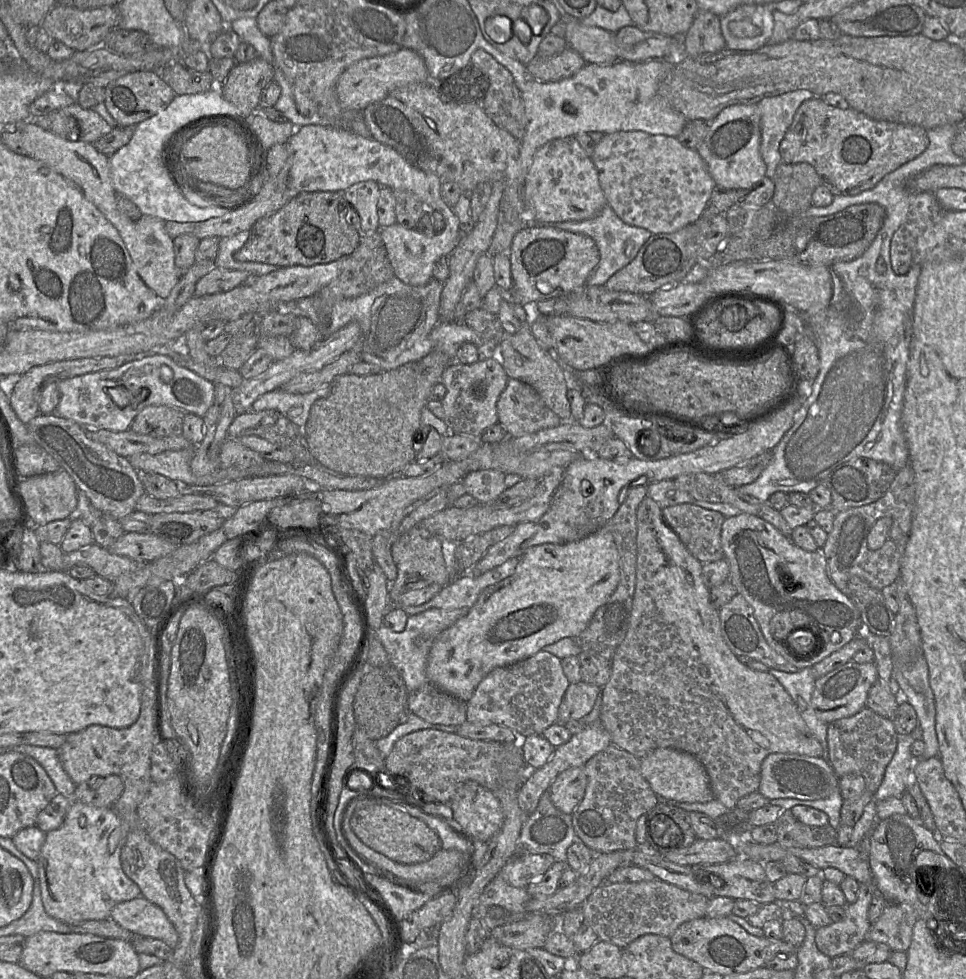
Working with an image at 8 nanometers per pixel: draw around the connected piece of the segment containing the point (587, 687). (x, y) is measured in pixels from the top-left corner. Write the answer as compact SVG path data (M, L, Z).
M584 681L570 684L559 706L556 723L564 726L570 720L582 719L594 707L601 690Z

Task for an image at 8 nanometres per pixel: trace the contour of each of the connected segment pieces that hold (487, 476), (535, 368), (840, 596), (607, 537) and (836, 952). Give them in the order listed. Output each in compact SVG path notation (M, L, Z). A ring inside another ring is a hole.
M478 470L467 474L461 481L466 494L473 496L479 504L489 504L506 489L505 475L497 470Z
M537 302L523 306L527 312L527 321L522 323L521 329L513 335L504 335L498 347L498 358L509 379L522 381L533 387L541 396L545 404L560 418L571 418L570 405L567 399L567 383L562 367L534 339L530 328L540 313L536 307Z
M741 512L736 516L726 518L722 525L721 544L724 552L724 558L728 561L730 567L730 582L736 588L738 594L741 594L754 610L754 617L757 620L762 634L768 645L782 656L786 661L797 669L813 667L818 662L830 656L841 649L858 635L861 627L860 612L851 601L851 599L842 593L832 582L827 574L827 564L821 551L808 552L796 546L789 537L783 535L776 527L763 520L759 516ZM780 611L798 611L807 617L808 625L816 628L808 638L799 638L797 642L790 642L789 647L799 653L803 647L807 652L816 652L823 650L823 653L807 659L796 658L796 654L787 655L785 647L779 643L770 631L770 621L772 617Z
M601 527L596 532L577 541L567 543L545 543L528 548L520 557L515 573L494 584L486 587L479 595L476 603L469 608L468 613L458 619L453 625L441 631L434 639L428 654L426 675L427 680L442 691L455 698L467 702L473 695L478 684L495 668L512 665L525 660L545 646L553 644L563 638L576 638L590 623L596 610L603 605L615 591L620 580L619 553L613 535L606 527Z
M874 881L873 883L860 883L858 897L854 903L845 906L843 920L825 927L816 928L815 943L821 953L831 959L842 955L850 955L855 948L867 940L867 933L871 927L868 920L868 908L875 890Z

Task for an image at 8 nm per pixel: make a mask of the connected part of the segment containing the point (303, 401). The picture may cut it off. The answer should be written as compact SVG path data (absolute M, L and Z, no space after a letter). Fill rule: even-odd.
M323 386L307 394L290 394L279 389L262 395L255 401L250 411L255 413L279 412L304 434L313 404L328 397L330 392L330 386Z

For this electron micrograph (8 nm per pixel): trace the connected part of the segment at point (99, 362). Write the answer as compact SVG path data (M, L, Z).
M150 350L147 352L140 352L138 354L119 355L115 357L101 358L80 358L35 366L20 376L19 381L16 383L10 396L10 405L15 414L17 415L18 419L22 423L27 424L39 414L39 399L44 388L50 381L60 381L63 379L73 378L88 373L114 369L127 362L139 360L146 356L151 356Z

